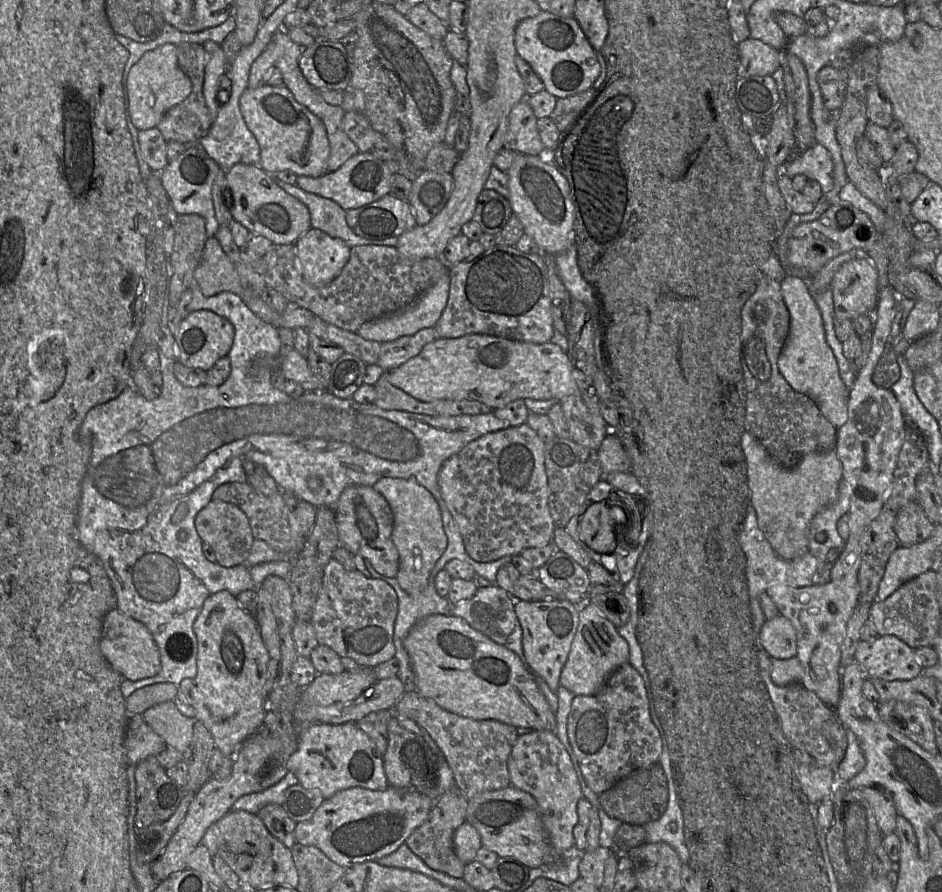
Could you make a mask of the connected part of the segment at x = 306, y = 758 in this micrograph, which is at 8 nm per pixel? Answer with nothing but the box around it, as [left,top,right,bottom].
[287,723,387,799]

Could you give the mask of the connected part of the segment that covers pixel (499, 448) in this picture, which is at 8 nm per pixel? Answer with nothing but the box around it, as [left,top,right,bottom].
[438,424,556,562]

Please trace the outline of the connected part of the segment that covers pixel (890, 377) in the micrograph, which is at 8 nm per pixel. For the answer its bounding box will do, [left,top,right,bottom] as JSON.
[872,304,901,389]

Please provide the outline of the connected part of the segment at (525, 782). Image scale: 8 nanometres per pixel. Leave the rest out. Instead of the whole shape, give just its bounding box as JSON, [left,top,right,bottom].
[507,731,584,854]

